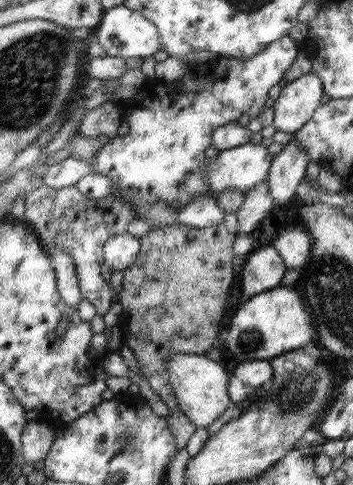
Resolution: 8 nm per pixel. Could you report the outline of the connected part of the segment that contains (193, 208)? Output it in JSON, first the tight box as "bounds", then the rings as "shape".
{"bounds":[175,195,226,228],"shape":[[[201,195],[183,206],[175,224],[191,228],[206,228],[224,223],[226,213],[219,207],[215,197]]]}

